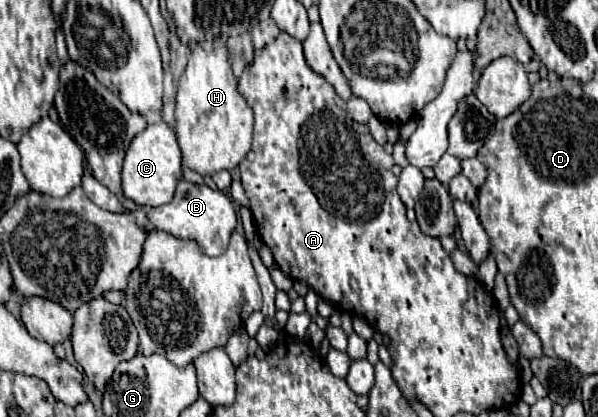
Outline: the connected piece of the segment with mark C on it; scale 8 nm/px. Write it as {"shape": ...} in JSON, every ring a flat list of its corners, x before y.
{"shape":[[165,122,149,124,131,140,121,170,121,188,125,198,133,200,137,206,163,206,171,202,175,186,181,178,181,150,175,132]]}

